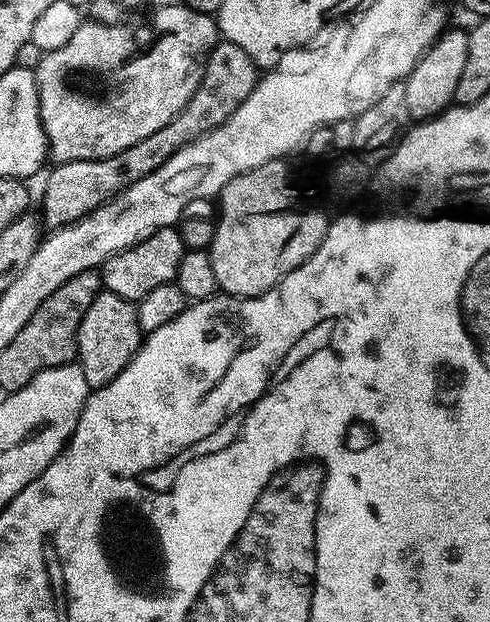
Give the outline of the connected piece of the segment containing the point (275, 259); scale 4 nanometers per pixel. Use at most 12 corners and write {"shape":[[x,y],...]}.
{"shape":[[283,161],[230,180],[208,247],[225,295],[259,298],[329,215]]}

